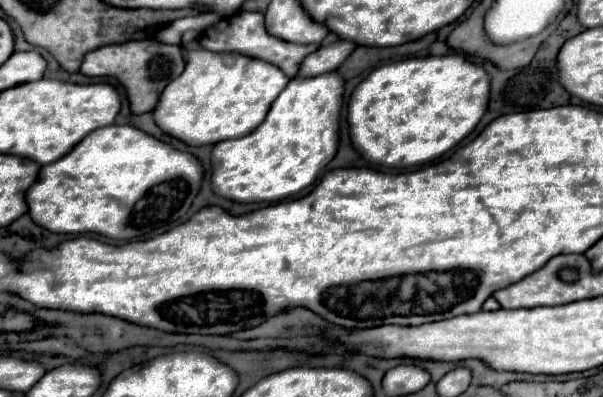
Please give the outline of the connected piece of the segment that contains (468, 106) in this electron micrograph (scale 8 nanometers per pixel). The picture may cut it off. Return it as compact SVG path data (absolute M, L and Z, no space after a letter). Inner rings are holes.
M462 56L408 58L374 68L350 94L348 134L354 150L370 164L386 168L414 168L438 160L464 140L480 122L488 106L490 80L482 66L466 62Z

